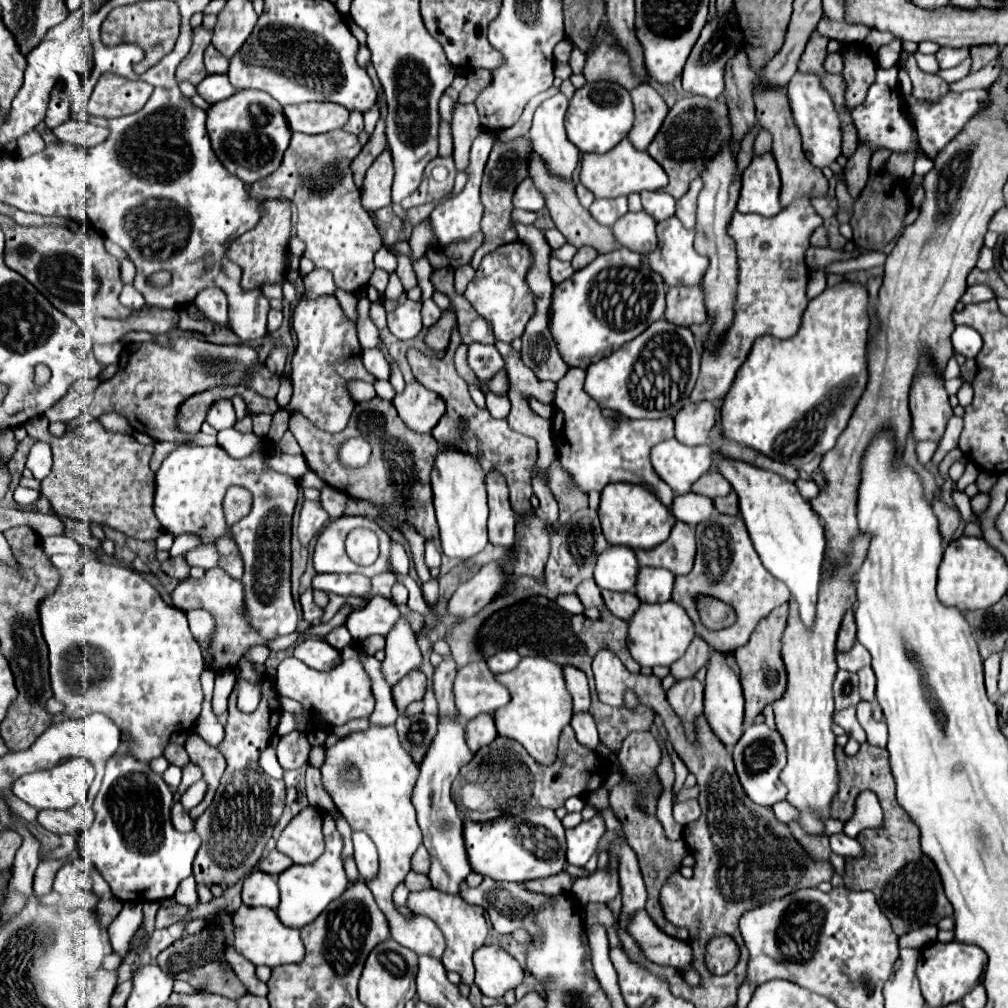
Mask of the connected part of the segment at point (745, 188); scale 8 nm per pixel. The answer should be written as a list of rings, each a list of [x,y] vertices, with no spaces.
[[[770,153],[752,159],[742,175],[742,189],[738,199],[740,213],[758,213],[764,217],[774,217],[780,211],[780,175],[776,161]]]

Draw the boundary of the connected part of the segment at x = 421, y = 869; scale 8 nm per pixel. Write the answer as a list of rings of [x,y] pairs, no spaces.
[[[422,845],[416,849],[416,853],[412,857],[412,869],[418,871],[418,873],[424,873],[424,875],[430,869],[430,855],[428,855],[428,851]]]

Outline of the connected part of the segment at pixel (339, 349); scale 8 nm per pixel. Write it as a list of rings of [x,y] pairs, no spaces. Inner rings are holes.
[[[322,297],[318,301],[312,301],[312,323],[304,323],[308,333],[296,333],[298,337],[298,347],[296,353],[290,361],[292,371],[292,401],[288,403],[288,411],[302,411],[316,427],[328,431],[328,433],[338,433],[346,427],[348,417],[352,413],[354,401],[346,393],[346,381],[348,379],[362,379],[372,383],[374,377],[364,369],[362,365],[362,351],[356,339],[356,325],[346,319],[342,313],[336,297]],[[328,317],[328,329],[324,327],[326,321],[322,319]]]

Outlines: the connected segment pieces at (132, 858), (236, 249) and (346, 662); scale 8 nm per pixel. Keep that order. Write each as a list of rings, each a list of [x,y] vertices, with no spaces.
[[[130,753],[112,755],[106,763],[106,775],[102,787],[94,799],[96,821],[90,831],[80,833],[78,851],[84,861],[94,863],[100,875],[110,885],[112,893],[120,901],[162,901],[174,897],[180,881],[192,875],[192,863],[200,849],[200,835],[196,831],[180,833],[172,827],[170,809],[172,809],[172,789],[168,789],[162,775],[154,773],[148,763],[136,759]]]
[[[266,199],[262,201],[262,219],[260,223],[244,233],[242,237],[234,239],[226,251],[226,257],[242,267],[242,287],[254,289],[268,283],[282,283],[286,277],[284,261],[288,255],[286,243],[290,235],[290,201],[286,199]]]
[[[348,645],[342,651],[342,663],[336,669],[326,671],[326,673],[318,673],[306,667],[296,657],[284,659],[278,665],[276,689],[284,697],[300,701],[312,713],[314,727],[318,727],[318,723],[326,723],[328,727],[342,725],[354,717],[370,717],[374,711],[374,695],[370,691],[370,679],[362,663],[358,661],[358,653],[352,645]]]

